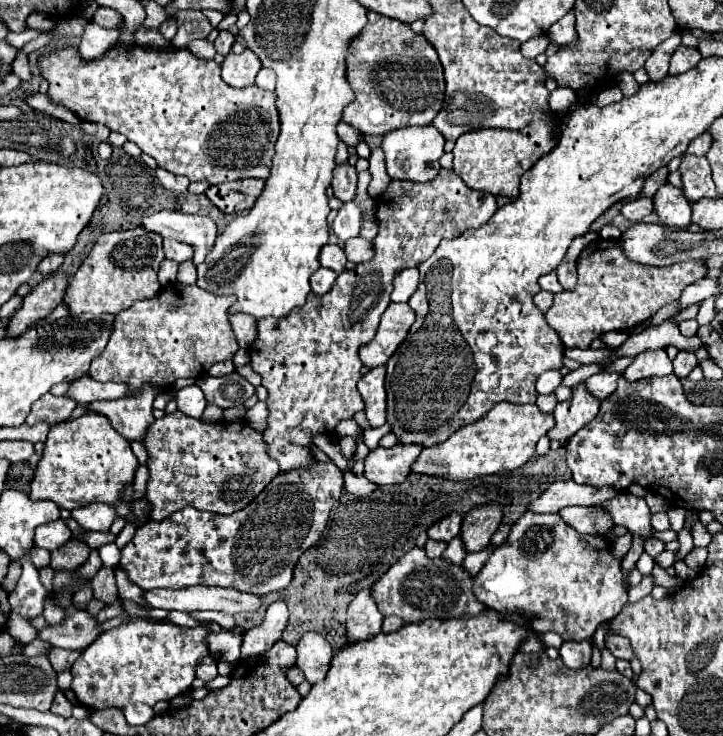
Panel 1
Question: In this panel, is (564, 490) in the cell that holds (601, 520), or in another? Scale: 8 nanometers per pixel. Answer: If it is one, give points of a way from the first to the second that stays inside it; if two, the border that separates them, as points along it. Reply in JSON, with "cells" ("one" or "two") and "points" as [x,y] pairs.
{"cells":"two","points":[[559,513],[560,511],[562,511],[562,509],[571,506],[589,507],[603,505]]}

